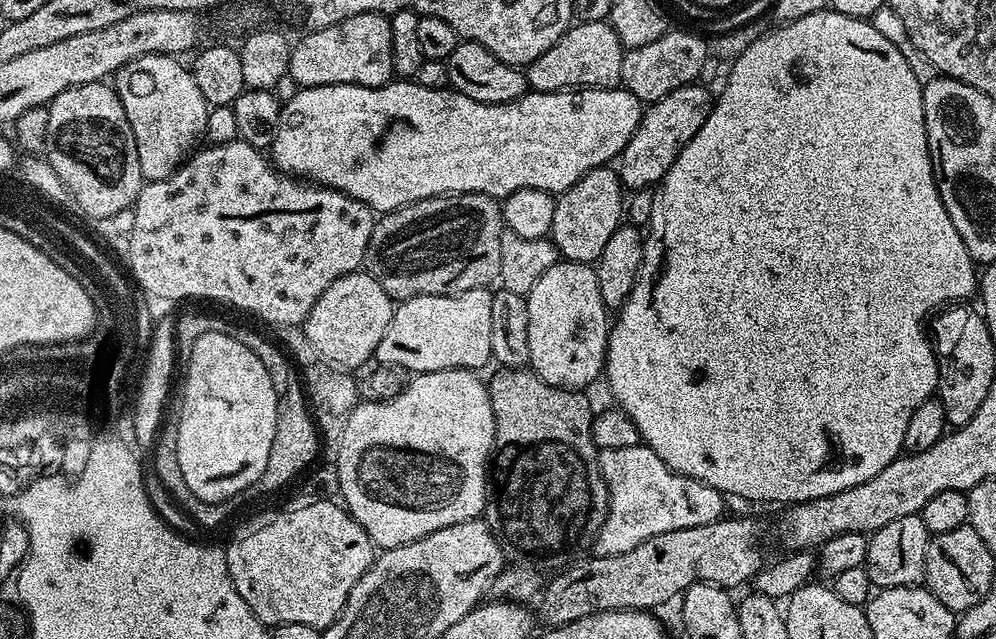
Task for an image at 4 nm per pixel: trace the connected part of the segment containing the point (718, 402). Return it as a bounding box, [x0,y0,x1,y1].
[603,10,978,506]

